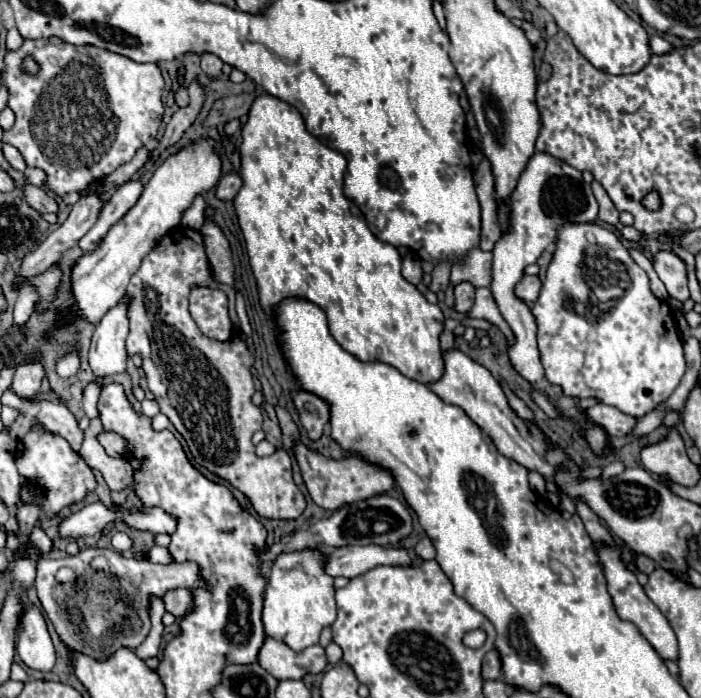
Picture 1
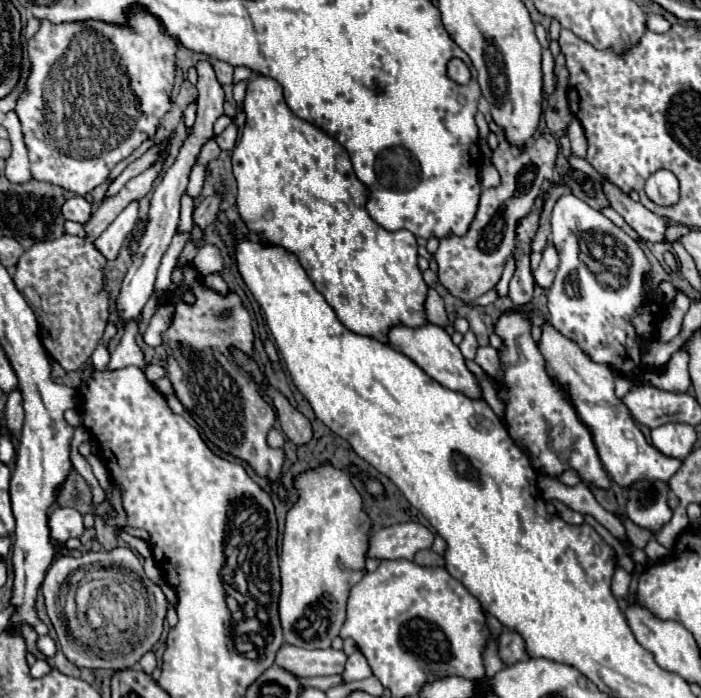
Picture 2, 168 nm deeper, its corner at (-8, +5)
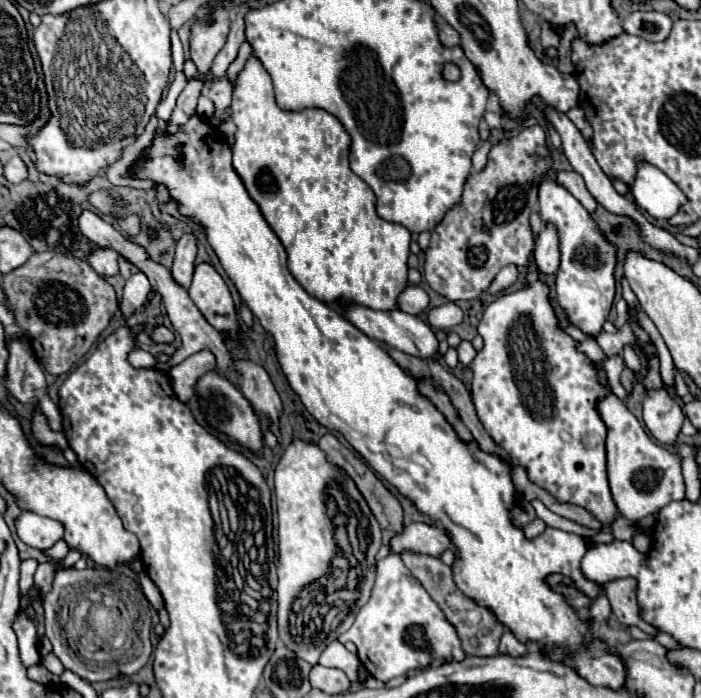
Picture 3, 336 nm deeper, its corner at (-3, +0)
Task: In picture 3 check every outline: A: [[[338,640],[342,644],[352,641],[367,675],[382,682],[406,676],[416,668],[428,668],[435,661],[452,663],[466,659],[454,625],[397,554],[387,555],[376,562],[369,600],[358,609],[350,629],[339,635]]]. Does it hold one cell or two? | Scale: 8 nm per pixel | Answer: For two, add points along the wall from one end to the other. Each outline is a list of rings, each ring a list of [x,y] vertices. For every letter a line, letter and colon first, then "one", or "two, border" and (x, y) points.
A: one

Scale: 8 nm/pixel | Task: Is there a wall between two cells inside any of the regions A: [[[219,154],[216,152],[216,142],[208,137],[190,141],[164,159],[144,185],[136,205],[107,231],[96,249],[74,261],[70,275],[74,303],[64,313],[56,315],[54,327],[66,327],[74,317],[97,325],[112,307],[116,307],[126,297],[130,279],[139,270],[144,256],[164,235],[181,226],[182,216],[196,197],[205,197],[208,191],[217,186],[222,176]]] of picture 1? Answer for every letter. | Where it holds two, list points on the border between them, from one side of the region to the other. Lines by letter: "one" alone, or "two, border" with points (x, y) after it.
A: one

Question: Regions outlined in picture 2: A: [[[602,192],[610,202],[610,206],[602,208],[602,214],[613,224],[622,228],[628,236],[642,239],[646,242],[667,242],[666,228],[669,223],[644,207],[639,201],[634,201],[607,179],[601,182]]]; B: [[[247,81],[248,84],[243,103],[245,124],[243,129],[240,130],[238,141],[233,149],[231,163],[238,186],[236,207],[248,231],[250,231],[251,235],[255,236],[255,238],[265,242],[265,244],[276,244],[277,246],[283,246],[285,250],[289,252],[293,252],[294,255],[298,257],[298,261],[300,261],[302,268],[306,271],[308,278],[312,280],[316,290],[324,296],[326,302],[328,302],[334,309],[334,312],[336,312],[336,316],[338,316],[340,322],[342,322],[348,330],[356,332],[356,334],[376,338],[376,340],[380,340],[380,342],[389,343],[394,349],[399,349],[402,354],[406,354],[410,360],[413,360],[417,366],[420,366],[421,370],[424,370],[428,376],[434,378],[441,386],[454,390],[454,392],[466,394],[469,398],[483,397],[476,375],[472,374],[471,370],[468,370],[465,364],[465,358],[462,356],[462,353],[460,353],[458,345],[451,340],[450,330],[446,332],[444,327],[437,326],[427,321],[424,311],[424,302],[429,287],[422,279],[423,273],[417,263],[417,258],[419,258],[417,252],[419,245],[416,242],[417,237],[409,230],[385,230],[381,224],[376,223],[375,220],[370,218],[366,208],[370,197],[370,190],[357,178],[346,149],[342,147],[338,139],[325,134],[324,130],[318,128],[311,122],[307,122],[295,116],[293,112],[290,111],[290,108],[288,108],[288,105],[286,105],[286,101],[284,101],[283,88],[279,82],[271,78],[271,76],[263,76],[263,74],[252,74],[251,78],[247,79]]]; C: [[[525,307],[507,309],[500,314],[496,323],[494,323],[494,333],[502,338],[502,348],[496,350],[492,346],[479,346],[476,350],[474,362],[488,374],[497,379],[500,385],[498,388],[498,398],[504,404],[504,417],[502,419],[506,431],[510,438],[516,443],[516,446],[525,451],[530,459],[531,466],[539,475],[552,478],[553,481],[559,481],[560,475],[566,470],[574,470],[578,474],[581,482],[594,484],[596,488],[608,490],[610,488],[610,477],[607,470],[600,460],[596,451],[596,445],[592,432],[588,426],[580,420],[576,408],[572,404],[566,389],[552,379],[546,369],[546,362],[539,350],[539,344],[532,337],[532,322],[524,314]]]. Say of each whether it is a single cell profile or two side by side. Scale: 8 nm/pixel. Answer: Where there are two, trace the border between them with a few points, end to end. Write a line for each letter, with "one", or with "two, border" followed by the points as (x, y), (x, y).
A: two, border (609, 207), (623, 219), (639, 238)
B: two, border (427, 321), (416, 326), (395, 324), (386, 334), (388, 342)
C: two, border (498, 350), (498, 365), (501, 372), (498, 379)

